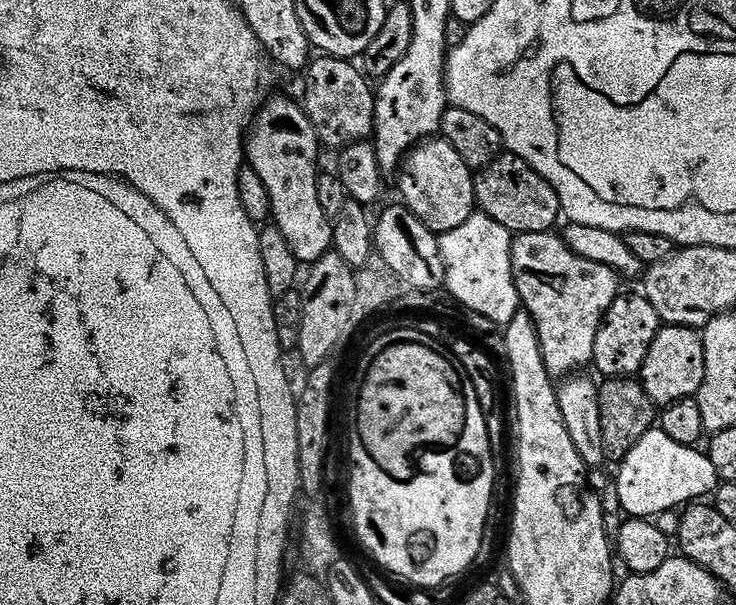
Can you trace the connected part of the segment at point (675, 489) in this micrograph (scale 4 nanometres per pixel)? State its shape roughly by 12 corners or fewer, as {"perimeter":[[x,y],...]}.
{"perimeter":[[651,428],[624,457],[616,496],[654,518],[713,495],[717,467]]}

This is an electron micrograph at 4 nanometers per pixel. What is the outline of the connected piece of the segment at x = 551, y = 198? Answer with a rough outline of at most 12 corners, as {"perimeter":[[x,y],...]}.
{"perimeter":[[510,151],[475,173],[477,209],[513,234],[555,229],[556,191]]}

